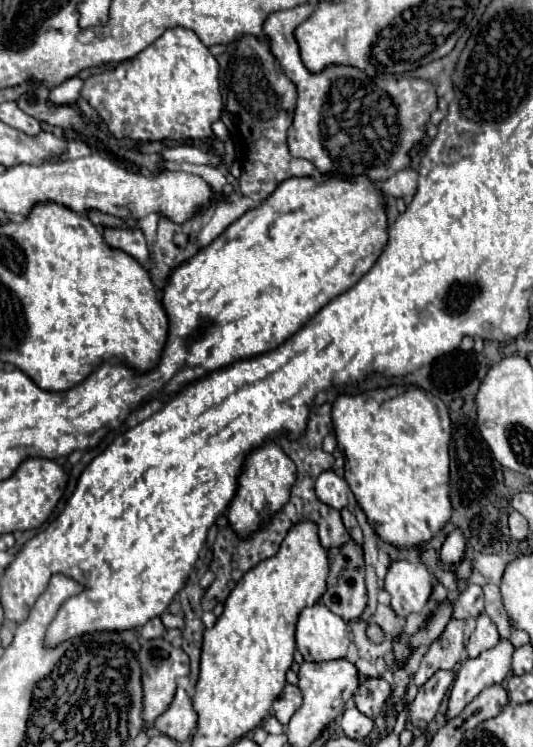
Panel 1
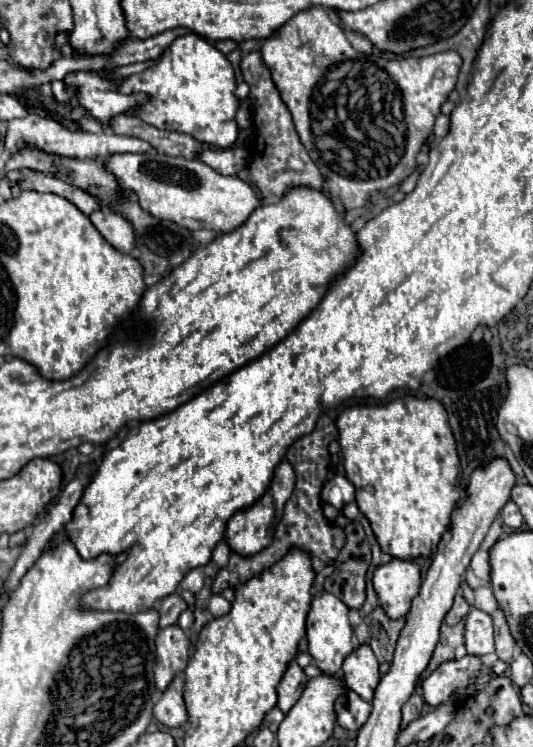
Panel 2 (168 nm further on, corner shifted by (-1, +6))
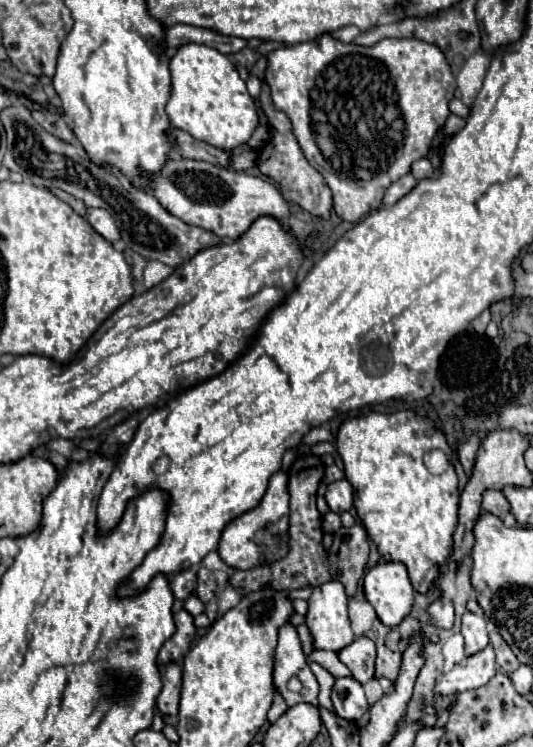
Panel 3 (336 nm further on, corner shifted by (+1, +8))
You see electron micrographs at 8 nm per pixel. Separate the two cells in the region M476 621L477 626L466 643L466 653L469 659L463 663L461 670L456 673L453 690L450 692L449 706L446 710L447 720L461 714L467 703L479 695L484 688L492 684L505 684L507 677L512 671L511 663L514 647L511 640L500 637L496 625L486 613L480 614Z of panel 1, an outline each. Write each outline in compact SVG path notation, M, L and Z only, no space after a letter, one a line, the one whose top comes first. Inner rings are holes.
M486 613L476 618L476 627L466 643L466 653L469 659L479 657L479 654L491 650L500 640L496 625Z
M500 637L496 645L479 657L467 659L456 673L453 690L450 692L446 718L453 719L463 708L492 684L505 684L511 674L513 644L509 638Z

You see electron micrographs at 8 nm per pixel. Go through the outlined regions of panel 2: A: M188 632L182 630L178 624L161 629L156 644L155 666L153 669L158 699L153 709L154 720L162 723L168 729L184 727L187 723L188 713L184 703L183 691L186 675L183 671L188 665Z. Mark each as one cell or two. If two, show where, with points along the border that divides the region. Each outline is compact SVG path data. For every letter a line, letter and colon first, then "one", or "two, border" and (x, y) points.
A: two, border (182, 672), (177, 672), (163, 691), (158, 694)

